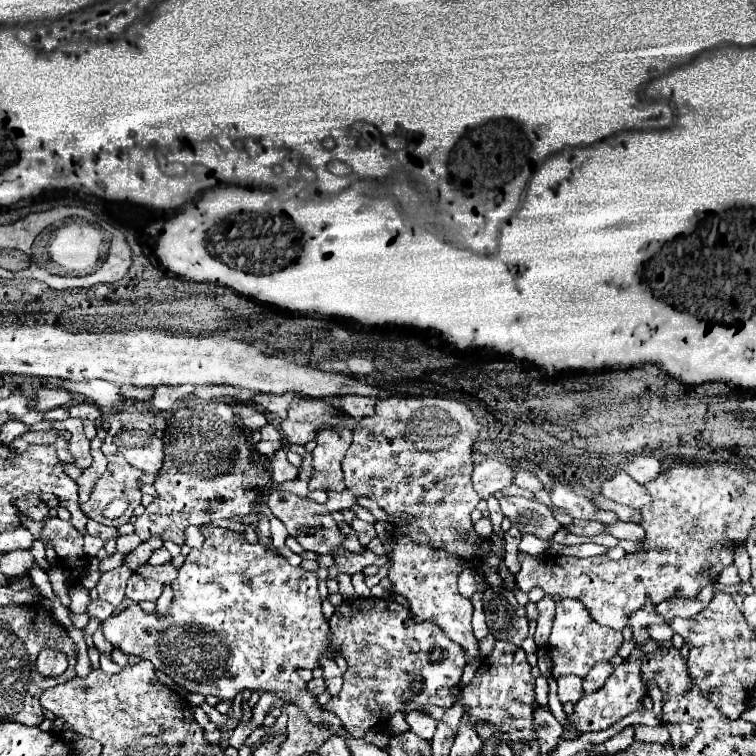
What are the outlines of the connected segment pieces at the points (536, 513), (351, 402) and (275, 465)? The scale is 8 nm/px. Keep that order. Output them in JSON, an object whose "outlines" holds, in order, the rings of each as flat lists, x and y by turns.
{"outlines":[[[500,496,500,504,504,516,508,516,512,526,516,526,522,534,532,534,540,540,552,540,560,528,552,508,538,500,522,496]],[[344,396,344,398,334,398,334,402,338,406,342,406,342,410,352,416,354,420,360,420,364,416,372,416,374,414,374,404,376,404,376,396,372,398,362,398,362,396]],[[280,448,274,458,272,458,272,480,274,482,284,482,284,480,294,480,298,476,298,468,292,466,286,458,284,448]]]}

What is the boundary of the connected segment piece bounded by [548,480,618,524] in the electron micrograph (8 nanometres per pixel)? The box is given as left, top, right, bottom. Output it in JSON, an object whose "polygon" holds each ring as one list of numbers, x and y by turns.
{"polygon":[[554,480,548,496,552,500,552,506,564,508,570,516,580,518,580,520,596,520,596,522,604,522,604,524,614,524,618,522,618,516,614,512,596,512,594,504,590,502,590,498,578,494,570,484]]}

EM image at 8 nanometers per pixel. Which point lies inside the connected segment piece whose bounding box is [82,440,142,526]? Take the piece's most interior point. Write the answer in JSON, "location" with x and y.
{"location":[120,480]}

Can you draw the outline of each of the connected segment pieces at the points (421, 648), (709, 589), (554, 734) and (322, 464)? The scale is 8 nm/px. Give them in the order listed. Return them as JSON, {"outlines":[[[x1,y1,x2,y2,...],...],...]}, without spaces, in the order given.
{"outlines":[[[356,598,344,600,336,608,330,628,348,668,342,674,344,686,340,694,332,696,326,708,340,716,352,736,362,738,372,726,388,722,390,714,402,712,404,700,444,708,454,704,454,686,466,660,462,648,446,638,436,624,410,622,410,612,396,600]],[[706,584,696,596,692,598,684,598,684,596,674,596,674,598,668,598,664,602,660,602,656,606,656,610,670,622,672,618,676,616,682,616,682,618,692,618,696,616,700,610,704,610,712,596,714,596,714,586,716,584]],[[536,708,534,710,534,726,536,726,536,732,538,732,540,754,550,752,560,742,560,736,564,732,560,722,546,708]],[[324,428,316,432,314,448,314,476,310,480,310,490,344,490,344,476,340,460,344,458,352,442,352,432,346,428]]]}

